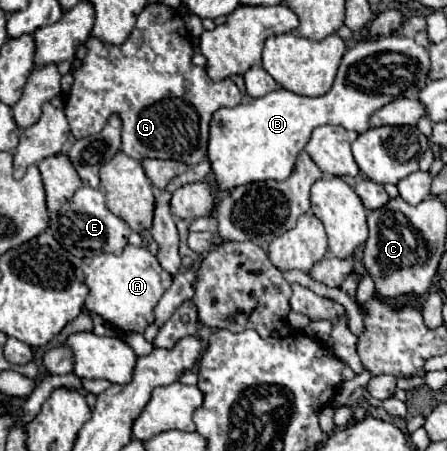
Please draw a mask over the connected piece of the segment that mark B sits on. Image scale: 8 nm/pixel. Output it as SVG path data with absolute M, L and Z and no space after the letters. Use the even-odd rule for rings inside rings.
M397 33L383 35L383 37L367 37L363 41L357 41L351 49L347 49L347 53L341 59L339 73L335 77L335 83L333 83L331 91L321 95L321 97L305 97L305 95L297 95L297 93L287 91L287 89L277 89L277 91L267 93L265 97L241 103L233 109L219 109L213 117L213 123L211 123L211 137L209 137L209 151L207 151L219 187L221 189L233 189L233 187L255 183L255 181L267 181L267 179L283 181L283 179L287 179L293 171L297 155L309 143L315 127L319 127L319 125L341 125L341 127L357 131L357 133L367 131L371 127L371 115L375 111L379 111L379 107L385 107L387 103L391 103L397 97L415 99L419 95L419 91L431 79L429 77L429 65L431 65L431 61L429 61L427 47L417 45L415 39L409 39L409 37L403 37L403 35L397 35ZM391 53L405 55L409 61L407 63L405 61L397 63L395 57L389 57L389 63L383 63L381 59L385 59L385 55L391 55Z

